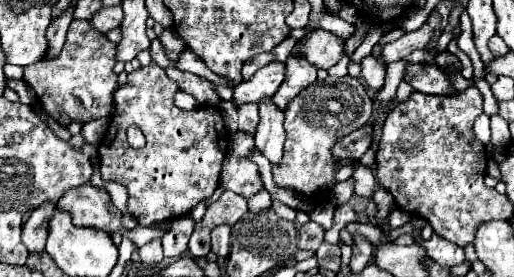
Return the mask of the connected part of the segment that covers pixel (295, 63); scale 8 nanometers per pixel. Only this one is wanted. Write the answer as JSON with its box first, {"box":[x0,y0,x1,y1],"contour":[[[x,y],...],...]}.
{"box":[274,58,316,110],"contour":[[[288,58],[286,60],[286,78],[280,84],[278,92],[274,94],[274,104],[280,110],[286,110],[286,104],[308,84],[316,80],[316,68],[302,58]]]}

